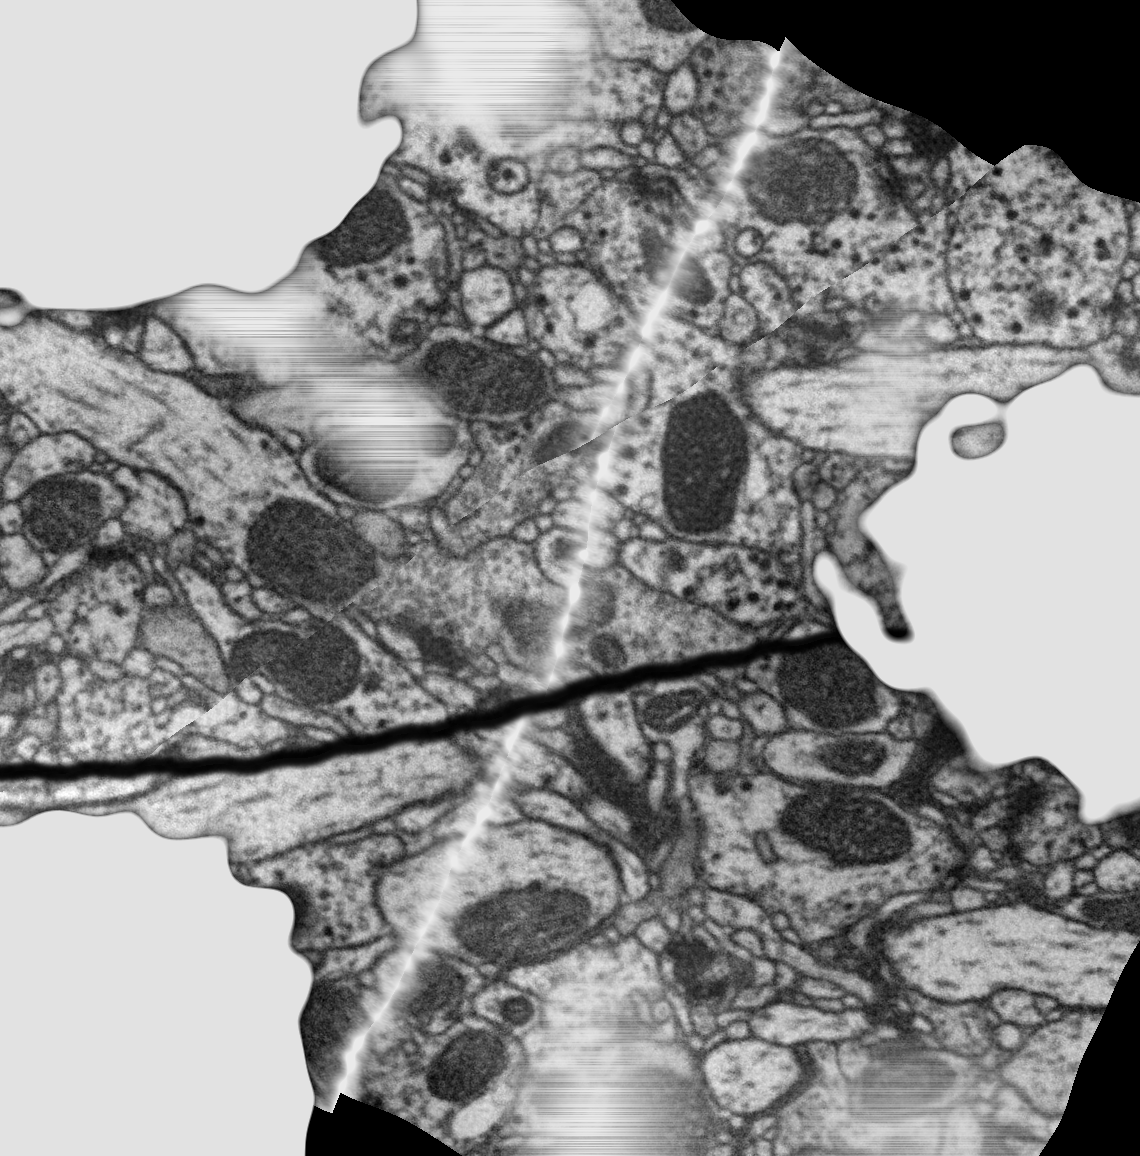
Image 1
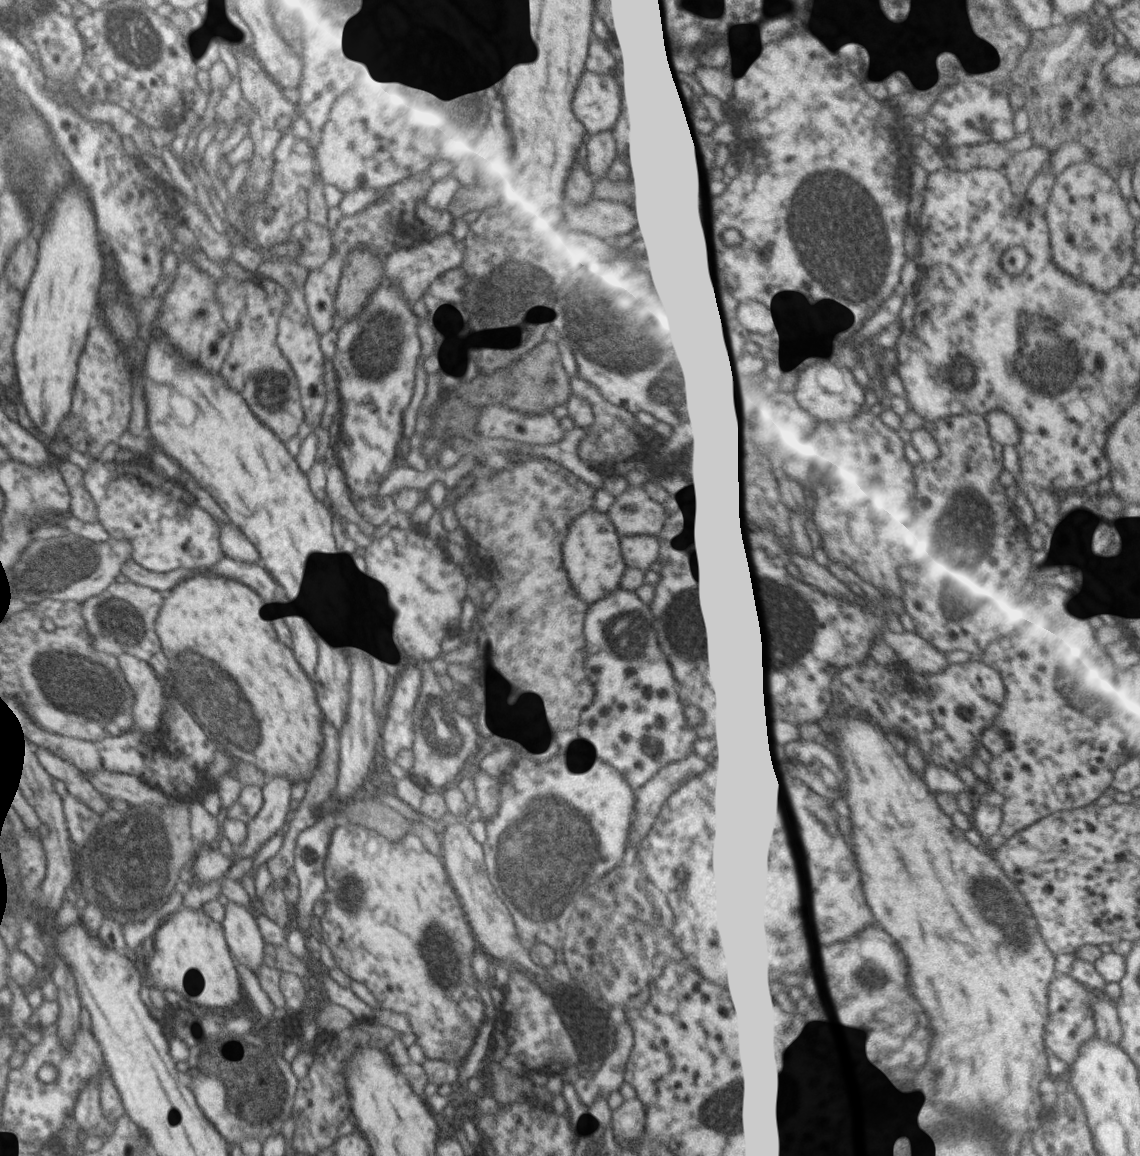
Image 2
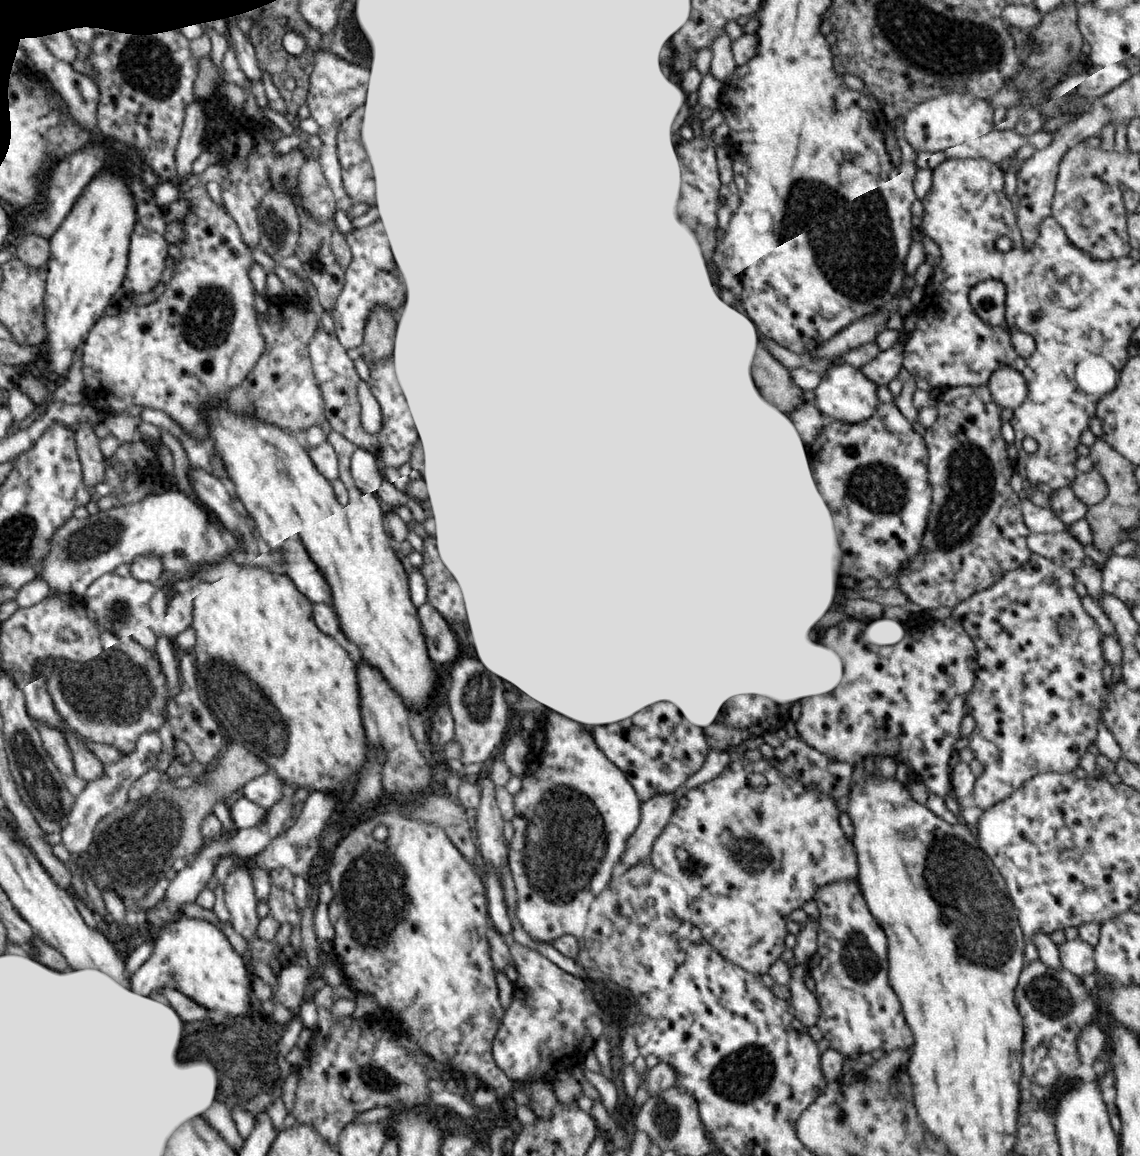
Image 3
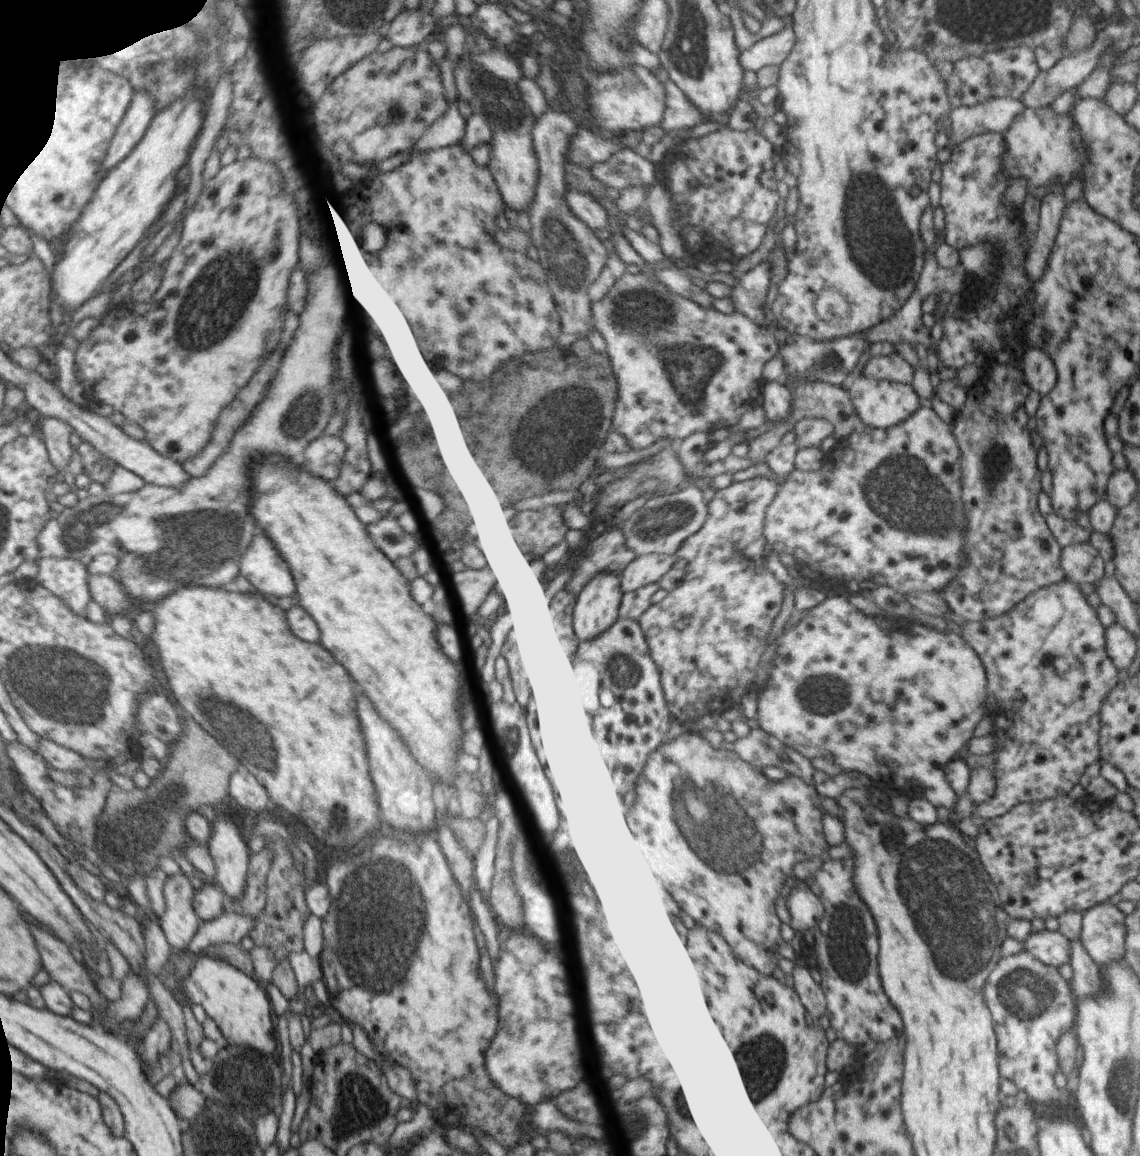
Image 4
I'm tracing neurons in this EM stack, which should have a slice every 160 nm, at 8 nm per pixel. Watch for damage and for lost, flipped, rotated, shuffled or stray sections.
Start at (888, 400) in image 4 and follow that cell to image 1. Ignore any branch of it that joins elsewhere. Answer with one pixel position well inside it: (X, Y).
(487, 293)

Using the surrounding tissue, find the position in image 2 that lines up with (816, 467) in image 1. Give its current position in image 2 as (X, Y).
(790, 736)

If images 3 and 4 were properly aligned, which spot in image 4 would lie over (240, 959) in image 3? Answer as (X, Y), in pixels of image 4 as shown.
(249, 977)

